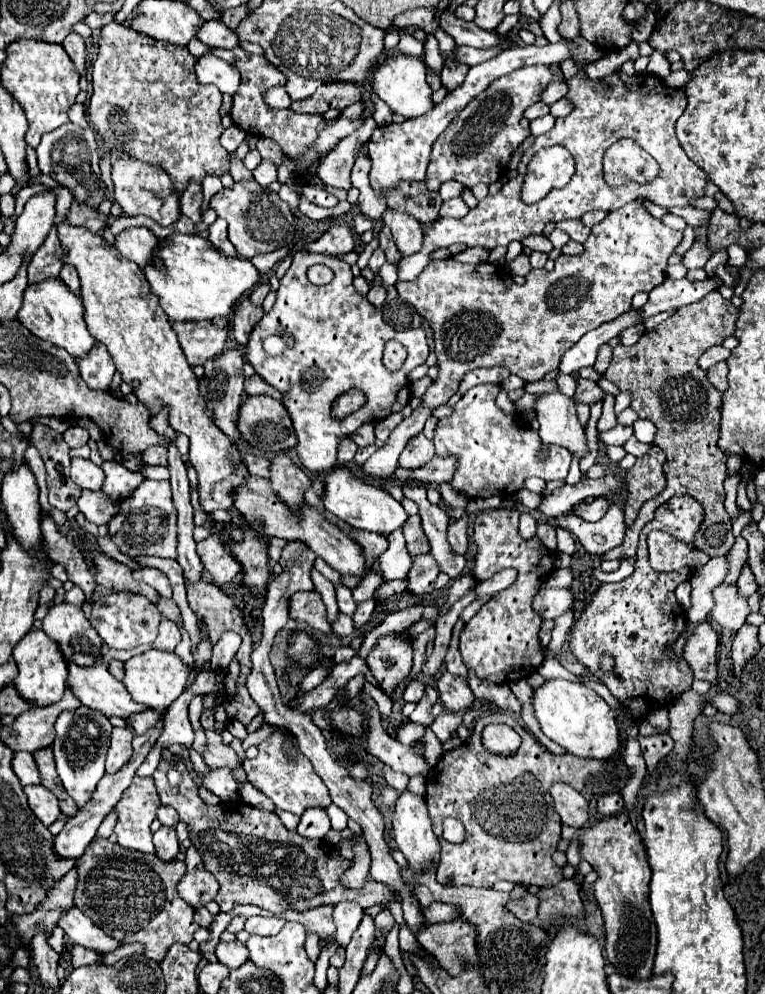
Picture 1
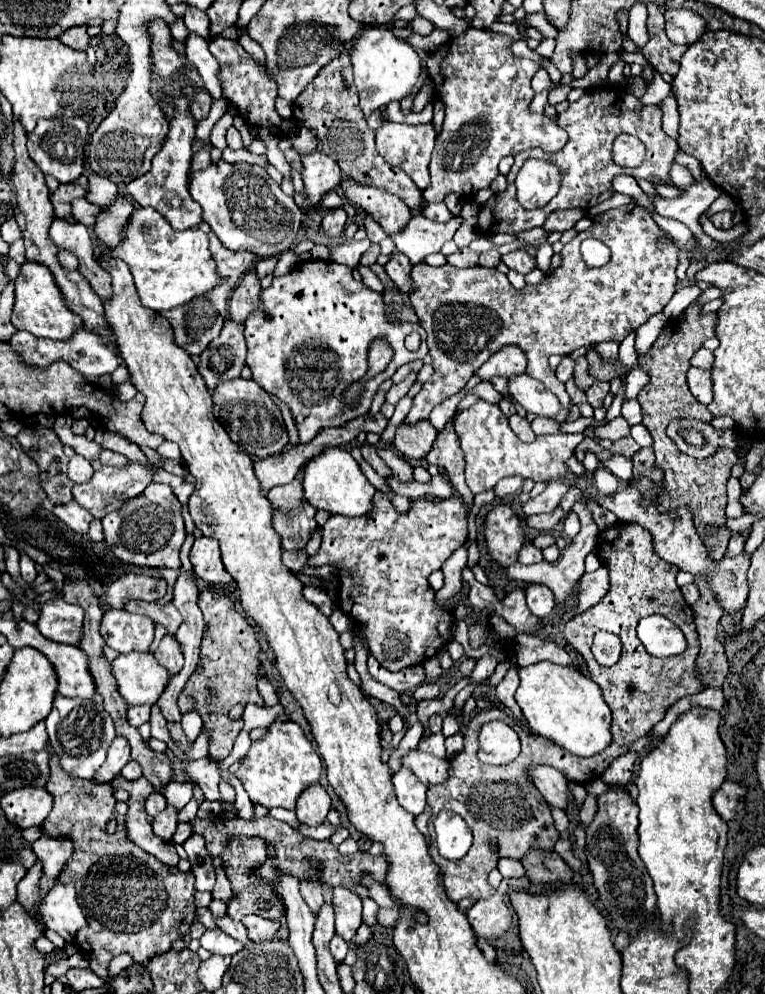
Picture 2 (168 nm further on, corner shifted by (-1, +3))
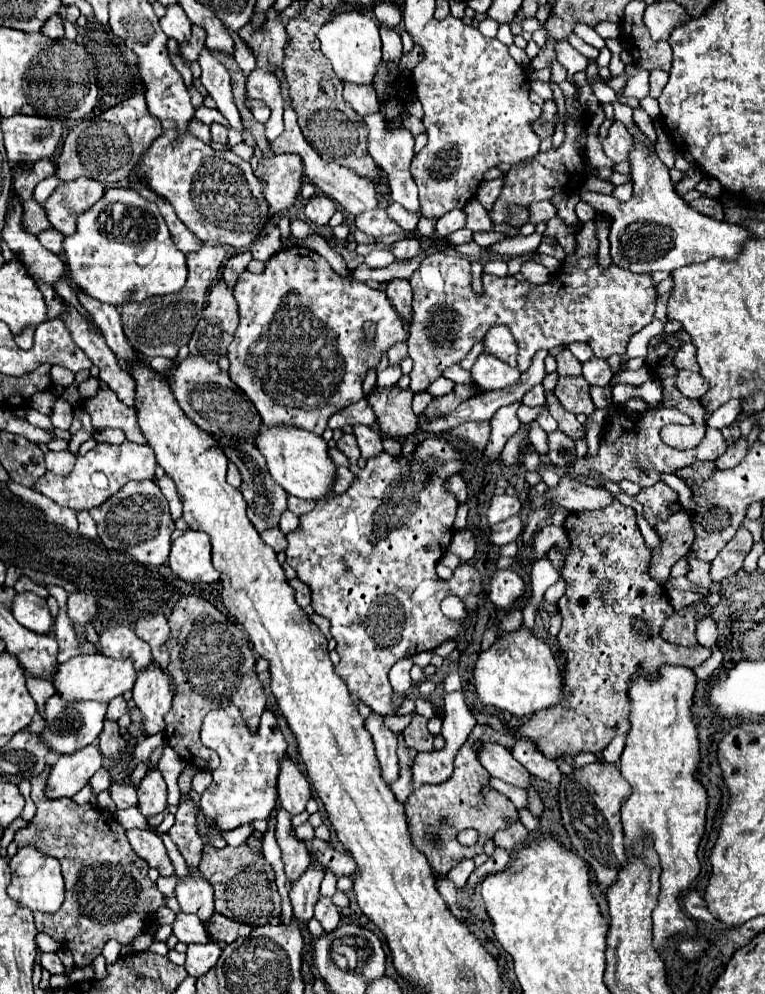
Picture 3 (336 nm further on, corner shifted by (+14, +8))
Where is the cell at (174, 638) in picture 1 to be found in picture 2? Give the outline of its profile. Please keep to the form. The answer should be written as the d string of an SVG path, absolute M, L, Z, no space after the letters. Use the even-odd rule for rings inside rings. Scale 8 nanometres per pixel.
M169 634L163 638L159 648L153 652L153 656L159 660L161 666L167 668L167 672L171 674L169 678L173 678L183 668L183 654L179 650L179 642Z

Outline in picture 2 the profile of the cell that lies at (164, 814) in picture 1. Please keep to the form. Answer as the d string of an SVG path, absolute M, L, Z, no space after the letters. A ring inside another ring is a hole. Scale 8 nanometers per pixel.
M153 792L149 798L147 798L147 804L145 804L145 812L149 814L149 816L157 816L163 808L167 806L167 802L165 802L165 798L159 794L159 792Z

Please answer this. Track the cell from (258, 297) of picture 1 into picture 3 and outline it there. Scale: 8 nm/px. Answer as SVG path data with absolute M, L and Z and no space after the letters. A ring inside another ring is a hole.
M274 227L270 233L266 233L264 237L260 237L260 241L256 241L256 245L252 245L250 253L252 253L254 259L266 261L278 249L280 249L280 231L278 231L278 227Z

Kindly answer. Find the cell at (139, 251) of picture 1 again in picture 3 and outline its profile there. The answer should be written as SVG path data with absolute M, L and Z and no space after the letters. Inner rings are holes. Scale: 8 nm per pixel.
M80 177L76 181L68 181L60 185L52 193L52 197L44 203L44 209L48 213L50 223L62 235L74 235L78 215L90 209L96 201L100 201L102 195L104 195L104 185Z

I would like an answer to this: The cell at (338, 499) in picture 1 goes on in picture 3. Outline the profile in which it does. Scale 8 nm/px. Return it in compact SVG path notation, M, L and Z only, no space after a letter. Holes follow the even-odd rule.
M262 425L256 447L266 457L270 475L276 479L278 485L282 485L290 495L300 499L328 499L334 497L334 485L336 485L336 463L332 461L328 453L328 443L308 431L300 429L280 429L280 427L266 427Z

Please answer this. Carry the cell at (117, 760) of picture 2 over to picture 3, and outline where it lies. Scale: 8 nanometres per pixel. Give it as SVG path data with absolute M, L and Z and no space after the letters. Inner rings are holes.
M88 745L68 757L60 755L48 777L48 797L74 797L100 767L102 753L96 745Z

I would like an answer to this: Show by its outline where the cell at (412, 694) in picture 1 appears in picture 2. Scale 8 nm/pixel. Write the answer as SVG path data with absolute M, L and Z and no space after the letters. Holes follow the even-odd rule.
M425 682L425 684L419 684L413 692L413 700L419 702L419 700L427 700L427 698L439 698L439 686L435 682Z

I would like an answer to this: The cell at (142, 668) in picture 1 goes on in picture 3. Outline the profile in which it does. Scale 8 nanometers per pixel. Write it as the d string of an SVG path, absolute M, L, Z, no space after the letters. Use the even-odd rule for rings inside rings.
M102 653L94 655L76 655L70 661L60 665L60 673L56 673L56 681L52 681L56 693L64 697L64 701L100 701L110 703L114 697L132 691L136 683L136 671L132 659L114 659Z

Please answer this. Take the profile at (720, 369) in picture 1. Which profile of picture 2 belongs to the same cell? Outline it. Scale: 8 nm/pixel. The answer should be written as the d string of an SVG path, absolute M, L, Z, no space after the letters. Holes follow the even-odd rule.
M691 368L687 374L689 380L689 390L691 394L701 402L701 404L709 404L713 398L713 386L711 386L711 372L709 370L699 370L699 368Z

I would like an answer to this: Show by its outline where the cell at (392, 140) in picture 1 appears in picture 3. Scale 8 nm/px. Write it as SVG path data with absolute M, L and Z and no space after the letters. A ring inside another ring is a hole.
M382 113L366 115L364 123L368 127L368 153L378 163L378 167L384 171L384 175L390 183L392 199L398 201L400 205L404 205L406 209L420 209L418 187L410 175L410 163L414 157L414 135L406 127L392 127L390 129L386 125L386 119Z

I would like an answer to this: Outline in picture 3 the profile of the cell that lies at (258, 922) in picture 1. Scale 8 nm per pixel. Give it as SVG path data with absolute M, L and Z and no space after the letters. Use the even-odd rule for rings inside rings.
M214 913L212 921L208 921L206 927L208 927L208 933L212 933L212 937L216 941L224 941L224 943L232 943L238 937L248 937L250 931L252 931L250 925L238 923L238 921L228 919L228 917L220 915L220 913Z

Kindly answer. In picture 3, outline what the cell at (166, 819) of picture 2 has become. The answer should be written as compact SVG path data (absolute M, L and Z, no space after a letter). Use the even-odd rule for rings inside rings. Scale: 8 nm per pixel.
M152 769L140 781L138 809L146 819L150 819L166 809L166 783L164 783L160 771Z

